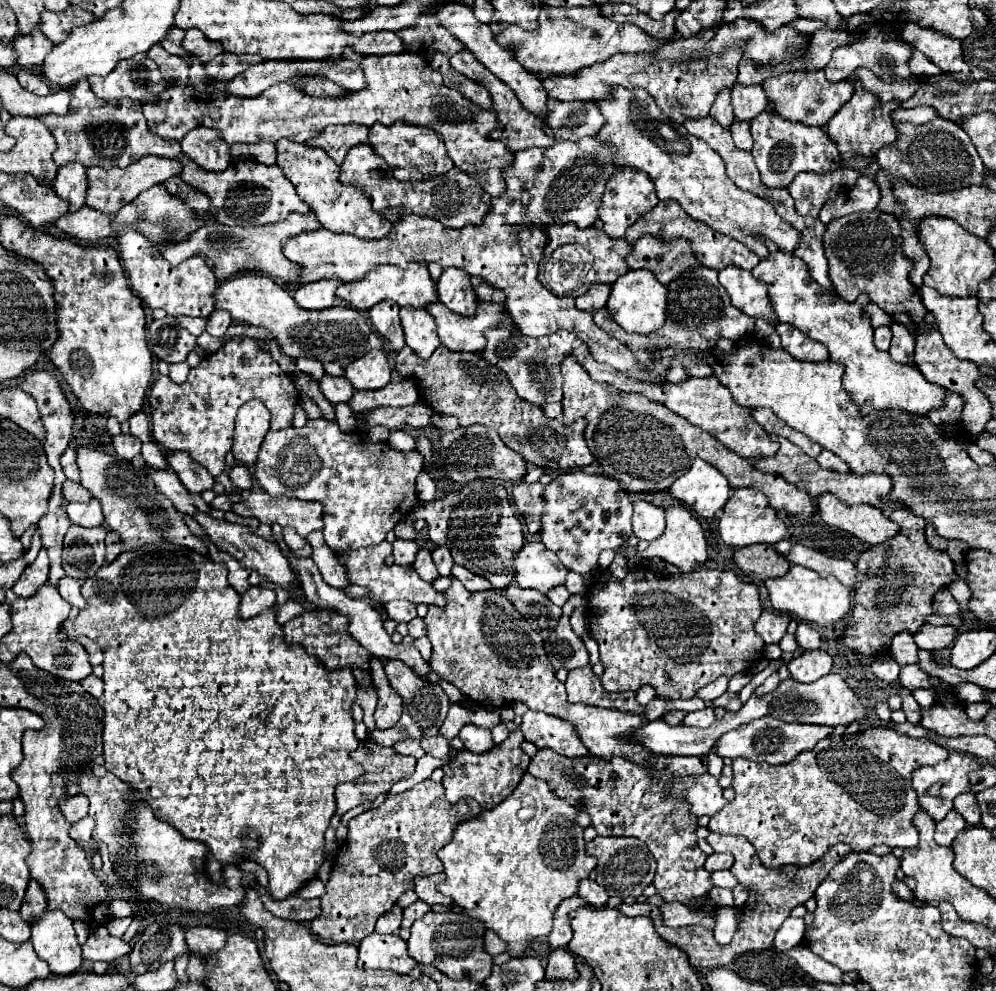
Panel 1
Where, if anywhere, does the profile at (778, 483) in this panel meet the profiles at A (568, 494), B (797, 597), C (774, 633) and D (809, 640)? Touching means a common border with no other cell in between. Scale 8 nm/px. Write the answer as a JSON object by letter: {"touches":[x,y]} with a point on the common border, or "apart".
{"A":{"touches":[615,480]},"B":"apart","C":"apart","D":"apart"}

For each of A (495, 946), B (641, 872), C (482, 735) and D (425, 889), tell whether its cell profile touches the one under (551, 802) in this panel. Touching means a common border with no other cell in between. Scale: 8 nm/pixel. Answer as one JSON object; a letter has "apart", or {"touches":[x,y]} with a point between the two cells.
{"A":{"touches":[498,936]},"B":{"touches":[590,855]},"C":"apart","D":{"touches":[441,892]}}

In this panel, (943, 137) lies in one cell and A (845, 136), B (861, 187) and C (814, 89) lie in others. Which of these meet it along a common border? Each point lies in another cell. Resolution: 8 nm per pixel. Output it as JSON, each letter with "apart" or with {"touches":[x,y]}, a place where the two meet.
{"A":{"touches":[889,143]},"B":{"touches":[879,191]},"C":"apart"}

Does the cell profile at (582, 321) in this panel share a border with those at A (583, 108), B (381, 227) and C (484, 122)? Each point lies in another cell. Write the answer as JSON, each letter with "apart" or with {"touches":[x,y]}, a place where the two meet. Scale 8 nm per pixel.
{"A":{"touches":[575,140]},"B":{"touches":[356,236]},"C":{"touches":[503,178]}}

